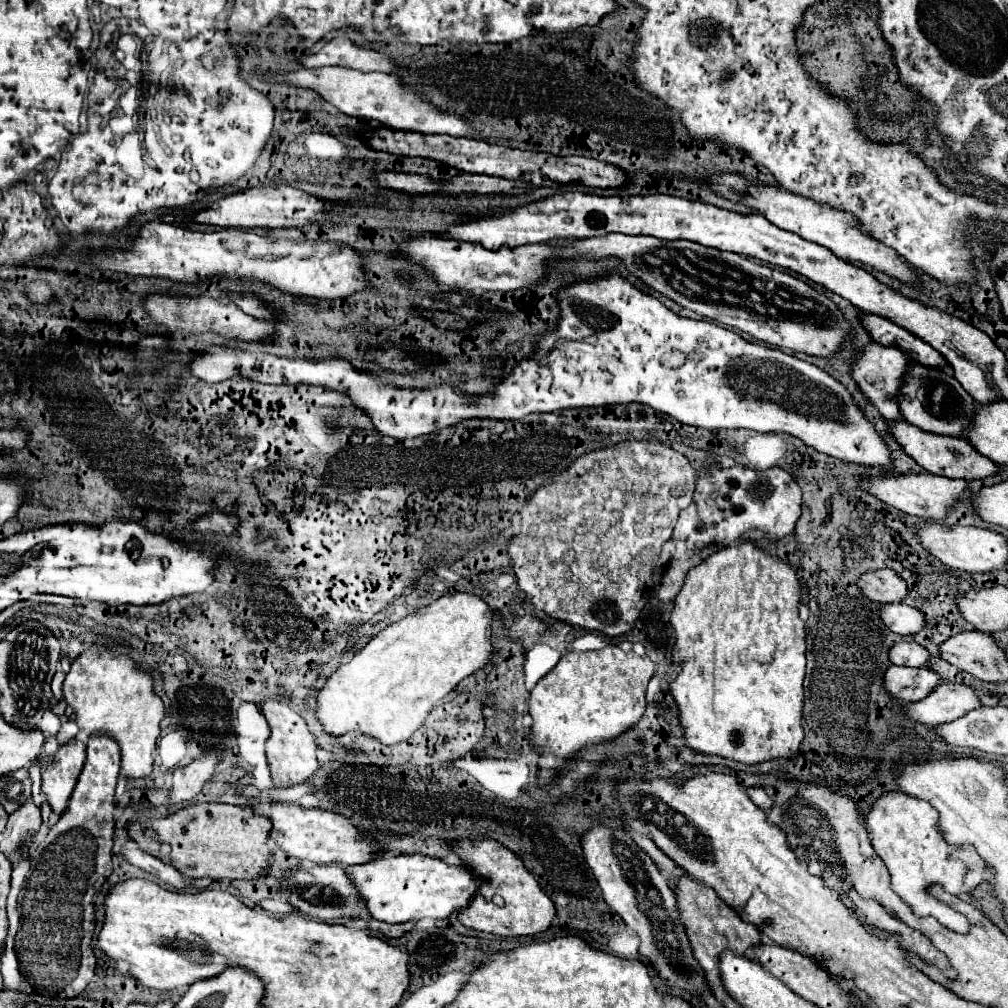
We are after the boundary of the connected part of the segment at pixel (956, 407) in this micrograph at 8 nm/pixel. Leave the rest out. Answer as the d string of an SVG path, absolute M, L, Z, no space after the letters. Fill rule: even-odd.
M911 361L907 381L901 389L899 409L901 409L907 423L917 425L919 429L923 429L927 433L963 439L967 435L973 419L975 419L977 403L959 385L959 381L953 377L953 373L949 369L947 371L929 369L929 367L923 367L923 365Z

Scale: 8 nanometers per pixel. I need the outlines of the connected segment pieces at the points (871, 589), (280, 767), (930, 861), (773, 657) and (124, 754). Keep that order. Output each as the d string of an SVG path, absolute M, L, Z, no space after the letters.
M893 569L867 571L865 575L859 577L859 587L871 601L879 603L903 601L909 595L905 579Z
M279 699L263 701L261 709L263 709L263 715L265 715L269 729L271 729L271 735L267 739L267 761L269 761L275 785L289 787L295 783L303 783L319 767L317 757L315 757L315 739L309 733L305 719L299 713L295 713L289 703L279 701Z
M901 791L883 793L871 807L867 815L867 829L871 833L871 845L875 853L883 859L889 873L891 885L901 897L911 905L917 915L933 915L941 925L967 933L969 923L965 915L959 915L951 907L937 903L935 897L927 895L927 887L939 883L947 893L967 899L967 895L987 877L985 863L973 853L973 849L951 847L937 829L937 811L923 799L911 797Z
M753 541L723 547L689 569L671 613L671 625L677 635L673 661L683 665L671 683L671 695L681 711L687 747L747 765L797 755L799 741L803 739L801 709L807 651L799 605L801 581L795 567L765 553Z
M93 645L73 659L71 671L63 683L67 705L75 711L75 721L89 733L109 733L121 747L121 775L147 777L153 767L153 753L161 733L165 705L153 689L153 675L131 659L127 653Z

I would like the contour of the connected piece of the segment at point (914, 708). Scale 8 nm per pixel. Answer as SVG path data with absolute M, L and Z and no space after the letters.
M943 683L929 697L907 705L905 711L915 721L935 727L951 723L977 707L981 707L981 701L973 687L963 683Z

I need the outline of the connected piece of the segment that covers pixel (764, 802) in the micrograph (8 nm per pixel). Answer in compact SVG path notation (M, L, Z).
M749 787L749 789L747 789L747 795L749 795L749 799L751 799L753 803L757 803L763 811L769 811L771 799L769 799L765 787Z

